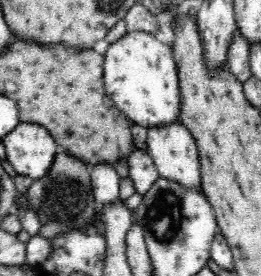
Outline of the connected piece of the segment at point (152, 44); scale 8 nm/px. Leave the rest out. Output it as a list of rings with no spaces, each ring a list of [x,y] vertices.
[[[128,32],[105,54],[105,90],[115,106],[134,124],[148,130],[180,122],[181,96],[173,51],[148,32]]]

